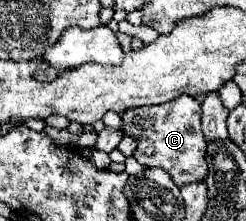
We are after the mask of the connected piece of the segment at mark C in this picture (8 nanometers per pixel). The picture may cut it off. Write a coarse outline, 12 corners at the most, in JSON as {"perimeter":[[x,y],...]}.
{"perimeter":[[201,105],[127,109],[133,157],[177,187],[207,175]]}

